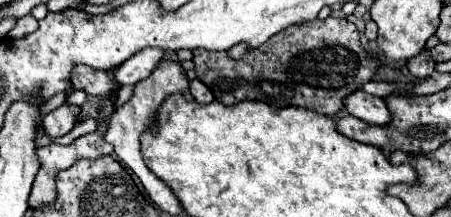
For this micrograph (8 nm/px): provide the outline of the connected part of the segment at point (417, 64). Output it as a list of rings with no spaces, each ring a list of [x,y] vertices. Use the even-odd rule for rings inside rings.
[[[424,48],[424,52],[420,56],[414,56],[412,60],[408,60],[406,66],[414,78],[426,78],[434,72],[434,60],[432,60],[428,48]]]

